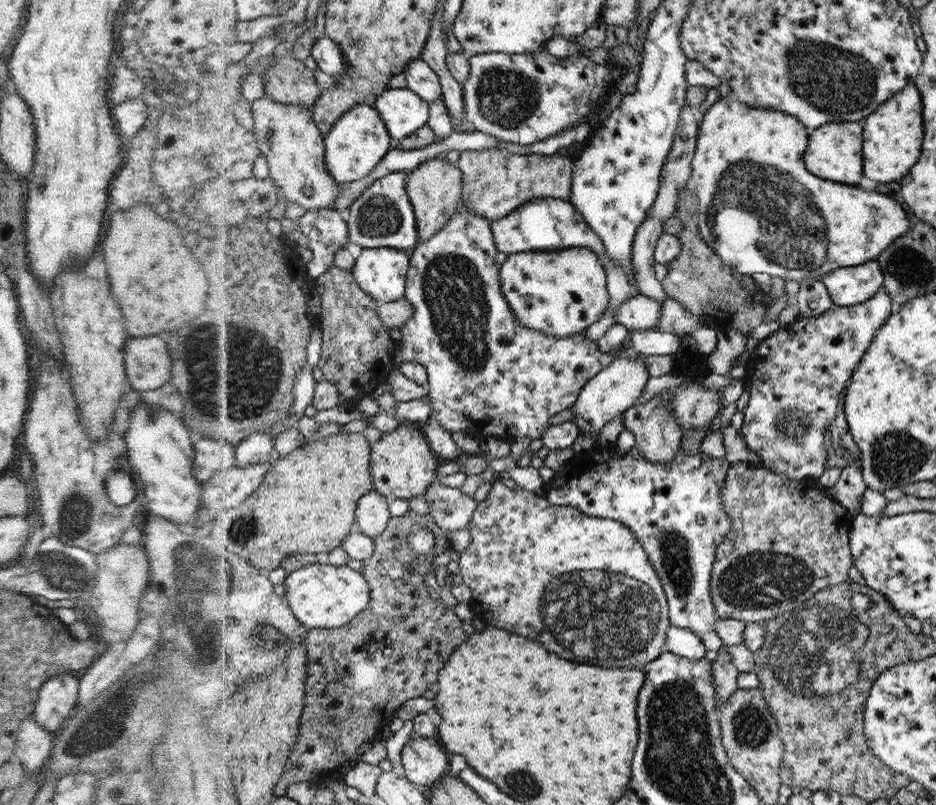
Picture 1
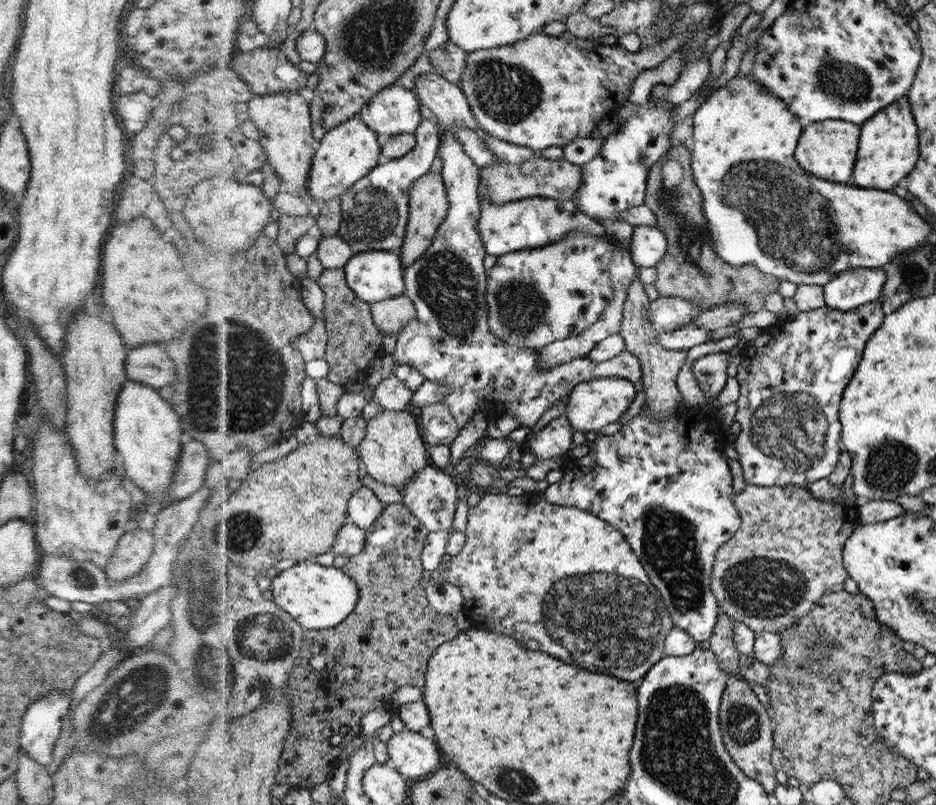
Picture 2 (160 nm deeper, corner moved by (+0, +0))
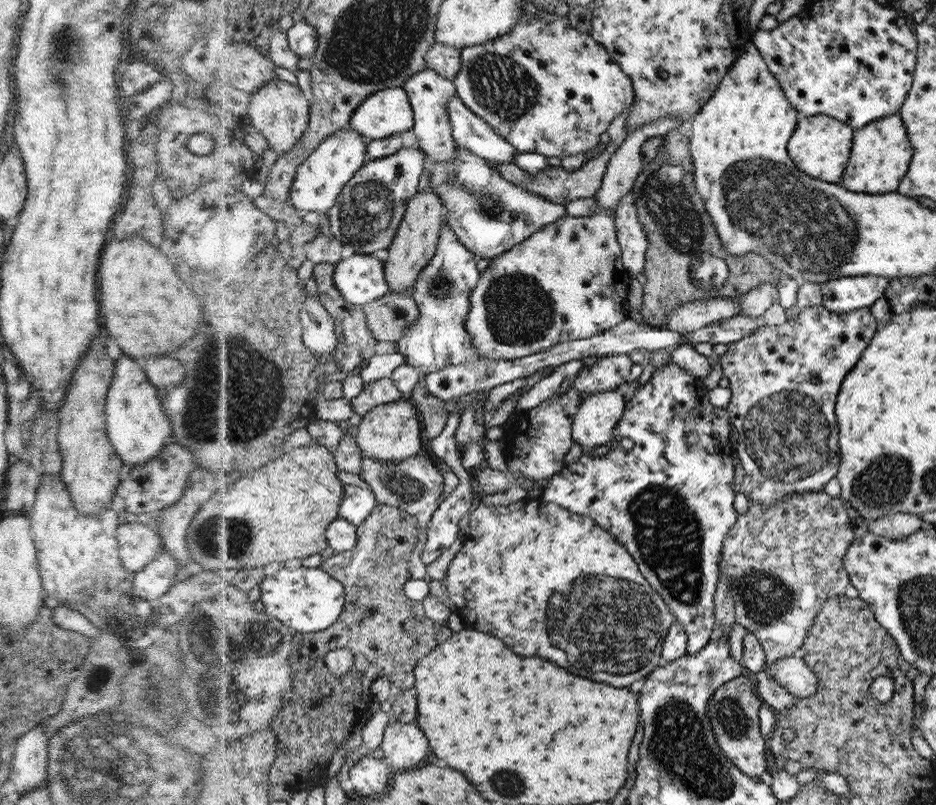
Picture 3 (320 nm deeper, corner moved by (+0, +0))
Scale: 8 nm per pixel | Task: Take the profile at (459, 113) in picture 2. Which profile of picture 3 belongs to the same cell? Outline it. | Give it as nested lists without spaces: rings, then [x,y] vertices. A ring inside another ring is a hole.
[[[460,96],[449,102],[454,134],[460,147],[489,162],[515,162],[513,143],[499,135],[482,117],[474,114]]]

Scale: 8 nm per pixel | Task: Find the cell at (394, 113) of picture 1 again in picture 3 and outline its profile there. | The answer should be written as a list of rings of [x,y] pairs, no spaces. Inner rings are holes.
[[[404,87],[374,93],[359,105],[350,124],[367,138],[408,136],[416,126],[415,108]]]

